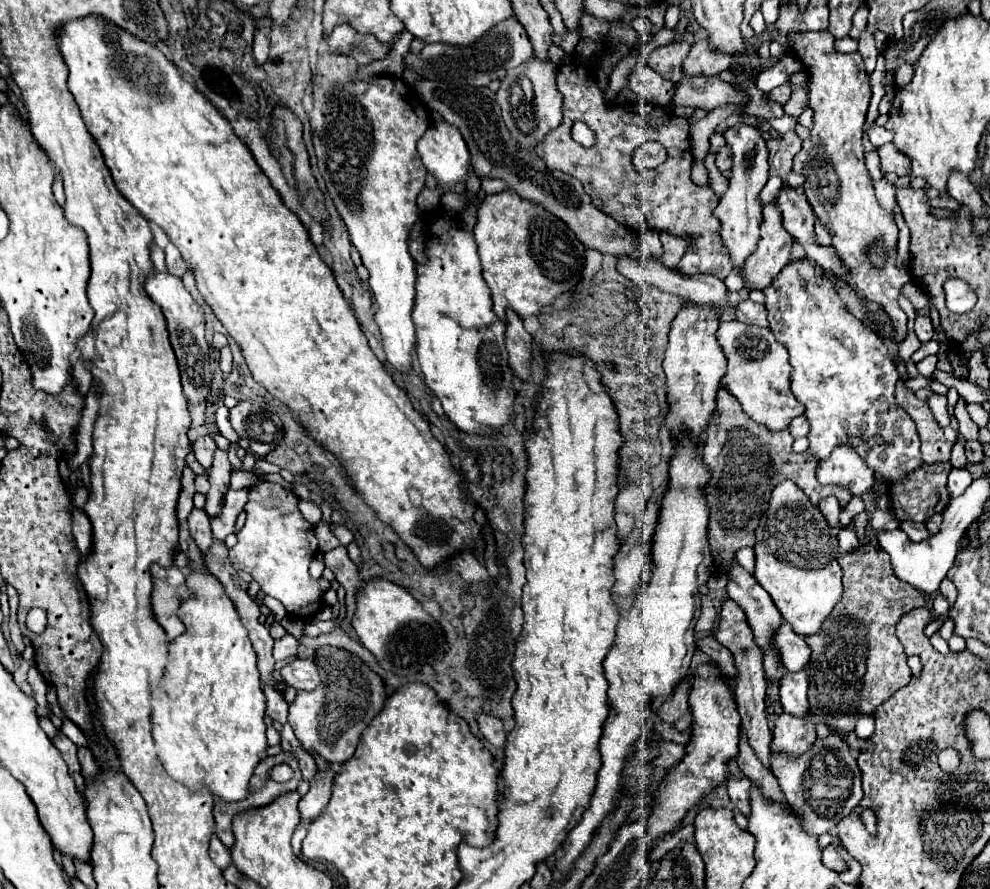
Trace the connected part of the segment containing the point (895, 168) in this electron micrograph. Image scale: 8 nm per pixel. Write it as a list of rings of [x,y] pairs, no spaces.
[[[892,142],[880,146],[878,154],[884,172],[896,172],[898,176],[908,176],[908,158],[904,158],[904,154],[900,154],[900,150],[896,150]]]

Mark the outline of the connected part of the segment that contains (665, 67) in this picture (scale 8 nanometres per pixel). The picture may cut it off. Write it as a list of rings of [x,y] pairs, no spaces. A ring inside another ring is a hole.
[[[674,40],[672,44],[656,48],[648,56],[648,66],[658,72],[662,78],[670,82],[680,82],[684,72],[682,72],[682,60],[688,56],[690,44],[686,40]]]

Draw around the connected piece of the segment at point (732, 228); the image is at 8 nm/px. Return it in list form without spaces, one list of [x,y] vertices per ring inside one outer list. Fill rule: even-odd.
[[[740,124],[740,130],[726,130],[724,132],[726,144],[732,148],[732,174],[728,178],[728,190],[722,194],[714,214],[720,220],[720,236],[722,244],[738,272],[742,272],[744,262],[750,254],[754,254],[756,244],[760,240],[760,224],[762,224],[762,204],[760,192],[768,182],[768,150],[762,132],[754,126]]]

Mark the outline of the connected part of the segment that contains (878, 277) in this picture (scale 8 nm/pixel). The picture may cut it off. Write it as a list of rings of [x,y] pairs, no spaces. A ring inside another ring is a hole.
[[[804,32],[804,34],[788,34],[794,56],[804,64],[804,70],[810,76],[808,96],[810,108],[814,112],[814,126],[810,128],[810,136],[802,142],[802,150],[794,156],[792,170],[804,174],[804,194],[808,204],[812,206],[816,218],[824,222],[824,226],[832,232],[832,246],[840,254],[842,262],[850,268],[854,286],[872,302],[884,306],[886,314],[892,318],[892,326],[896,326],[896,344],[904,342],[908,336],[906,314],[898,306],[900,288],[910,280],[908,270],[896,268],[896,242],[898,228],[892,218],[892,212],[884,210],[876,196],[868,178],[868,170],[864,166],[864,122],[868,102],[872,98],[868,74],[864,70],[862,56],[842,54],[834,48],[834,38],[824,32]],[[884,240],[886,244],[886,268],[874,268],[866,258],[866,248]]]

